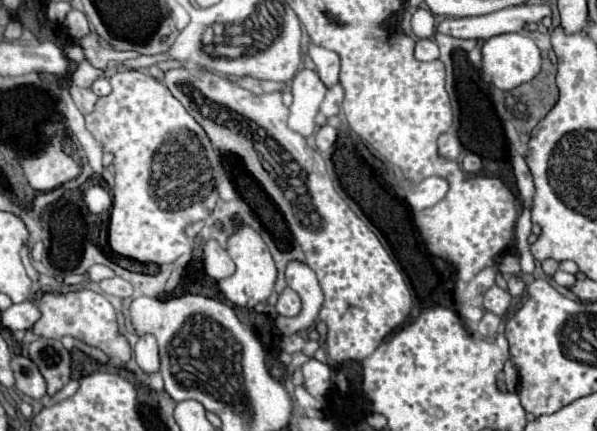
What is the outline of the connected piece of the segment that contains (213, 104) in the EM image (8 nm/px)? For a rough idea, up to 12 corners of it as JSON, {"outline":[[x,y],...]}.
{"outline":[[163,84],[277,204],[325,294],[327,356],[421,314],[392,254],[289,130],[281,92]]}

